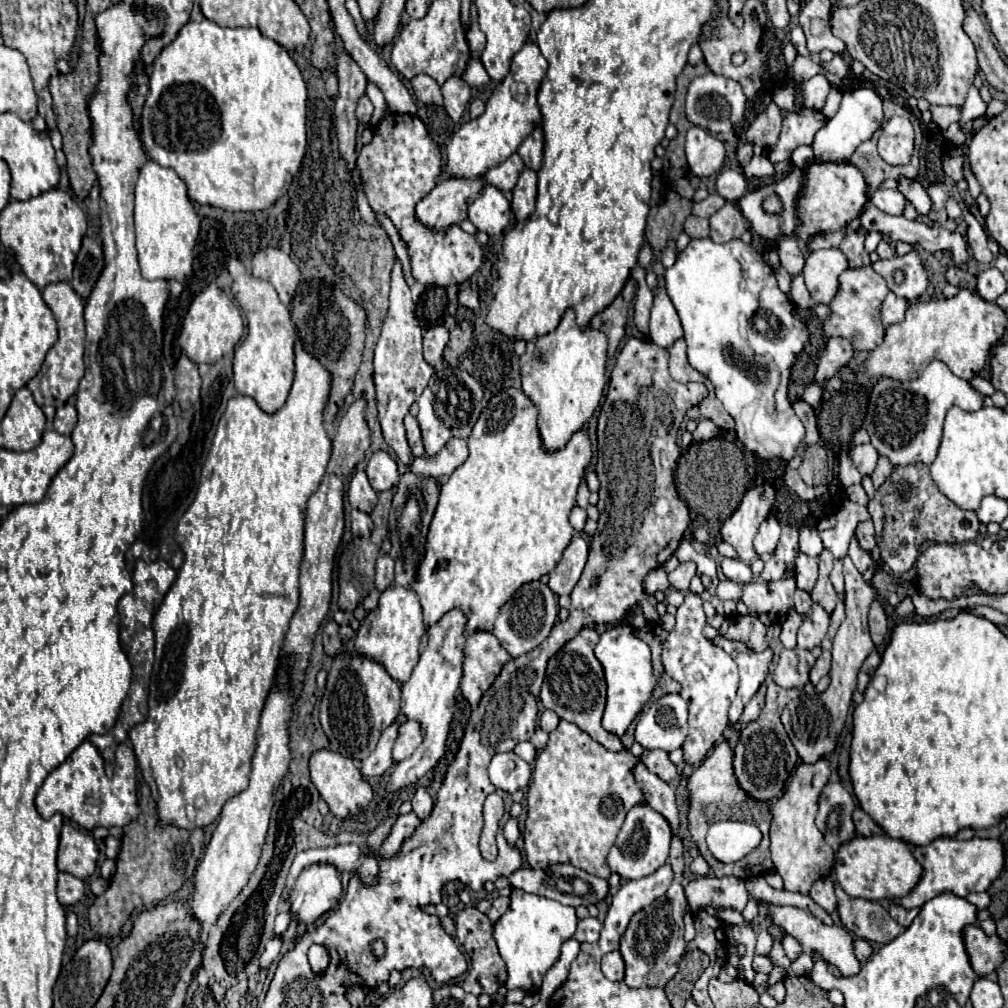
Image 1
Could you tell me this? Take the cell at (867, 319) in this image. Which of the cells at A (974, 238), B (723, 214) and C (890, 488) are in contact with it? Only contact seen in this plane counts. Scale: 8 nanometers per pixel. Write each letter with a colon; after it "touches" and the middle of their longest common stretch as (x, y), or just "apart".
A: apart
B: apart
C: apart

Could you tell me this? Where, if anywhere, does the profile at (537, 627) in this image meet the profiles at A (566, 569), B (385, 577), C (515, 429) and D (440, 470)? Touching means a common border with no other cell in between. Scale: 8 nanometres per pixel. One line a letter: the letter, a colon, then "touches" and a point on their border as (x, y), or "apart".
A: touches (552, 591)
B: apart
C: touches (508, 599)
D: apart

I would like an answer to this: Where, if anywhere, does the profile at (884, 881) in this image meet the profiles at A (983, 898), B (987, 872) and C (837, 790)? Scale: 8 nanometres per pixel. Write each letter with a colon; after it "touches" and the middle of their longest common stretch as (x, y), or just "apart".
A: apart
B: touches (919, 878)
C: touches (845, 841)

